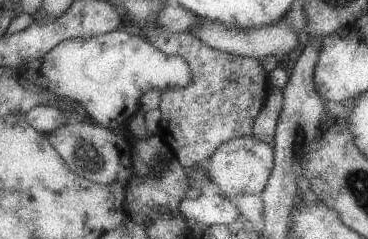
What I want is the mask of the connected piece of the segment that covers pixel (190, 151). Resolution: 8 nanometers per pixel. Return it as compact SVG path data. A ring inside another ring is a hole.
M152 26L145 30L144 35L162 52L182 56L188 62L194 78L186 88L163 90L159 104L162 111L160 135L173 148L184 168L205 165L218 148L229 140L253 136L254 124L257 122L262 108L265 107L265 101L271 90L268 73L260 59L242 57L211 48L192 32L179 33L164 30L162 26L156 26L156 28Z

